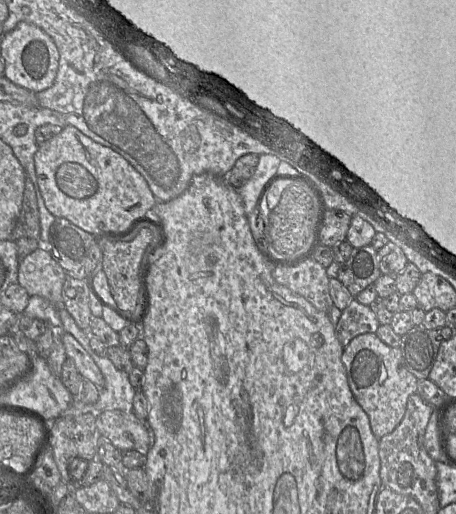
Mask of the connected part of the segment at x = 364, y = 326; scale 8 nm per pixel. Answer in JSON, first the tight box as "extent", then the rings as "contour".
{"extent":[335,298,379,347],"contour":[[[353,298],[342,310],[335,332],[338,340],[345,347],[358,335],[376,333],[379,326],[374,306],[363,305]]]}

